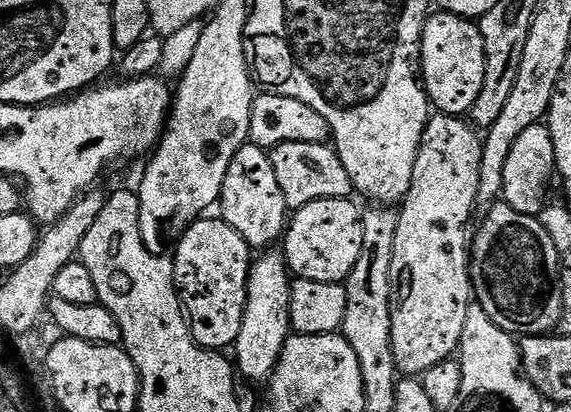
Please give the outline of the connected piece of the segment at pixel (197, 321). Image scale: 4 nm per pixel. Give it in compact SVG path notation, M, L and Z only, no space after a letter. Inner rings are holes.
M210 218L195 220L172 253L174 284L182 300L182 311L190 321L190 333L195 342L207 350L226 350L233 345L244 322L252 249L225 220L206 219Z

